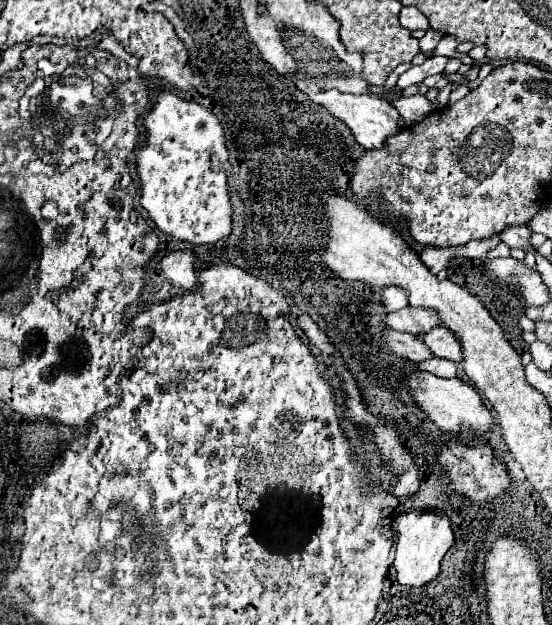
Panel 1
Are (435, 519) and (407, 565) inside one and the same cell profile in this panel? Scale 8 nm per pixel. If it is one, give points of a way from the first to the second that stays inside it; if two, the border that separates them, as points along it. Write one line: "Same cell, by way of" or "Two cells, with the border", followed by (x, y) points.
Same cell, by way of (420, 526), (411, 539)

